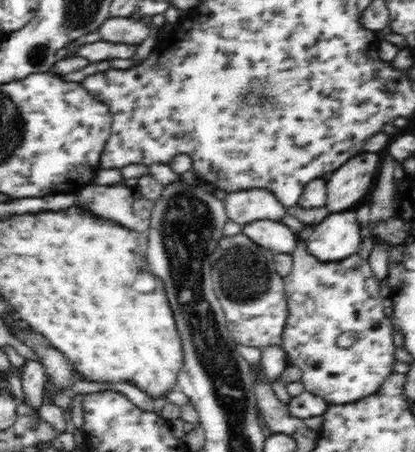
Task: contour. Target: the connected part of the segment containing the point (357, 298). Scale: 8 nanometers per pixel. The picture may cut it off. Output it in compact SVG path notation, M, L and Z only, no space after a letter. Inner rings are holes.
M300 237L298 238L298 245L296 245L294 253L291 254L293 259L292 271L290 271L286 277L283 277L289 315L288 320L286 321L286 325L284 325L284 331L282 333L282 347L287 354L286 357L288 359L288 362L292 365L296 365L296 367L299 367L302 370L301 382L304 385L305 391L325 398L329 404L352 403L357 399L362 399L363 397L368 397L369 395L376 393L376 391L378 391L380 389L380 386L384 383L384 380L392 372L396 371L394 369L394 365L398 363L398 361L395 359L395 349L397 347L394 344L394 331L393 327L391 326L391 319L386 317L384 313L384 300L382 296L380 296L380 284L374 277L374 273L370 268L370 264L368 264L366 260L361 258L357 253L350 255L350 257L347 257L342 261L317 261L313 255L309 254L305 243L305 239ZM342 333L352 333L354 335L355 341L353 346L344 348L338 345L338 337L340 337Z

